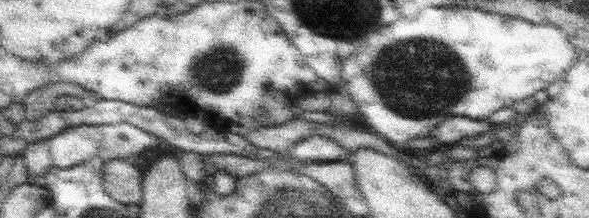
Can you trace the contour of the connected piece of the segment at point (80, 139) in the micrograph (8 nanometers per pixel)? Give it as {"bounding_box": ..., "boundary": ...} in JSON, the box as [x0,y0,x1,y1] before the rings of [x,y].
{"bounding_box":[46,122,174,168],"boundary":[[[120,122],[114,126],[84,126],[84,124],[72,126],[72,128],[58,132],[50,140],[46,140],[46,144],[50,146],[52,166],[58,166],[58,168],[78,166],[92,158],[100,158],[100,160],[104,160],[104,164],[112,162],[112,160],[126,160],[134,154],[138,156],[140,152],[146,152],[148,148],[168,148],[170,152],[174,152],[170,148],[170,144],[166,144],[162,138],[158,138],[150,132],[144,132],[142,128],[128,124],[128,122]]]}

